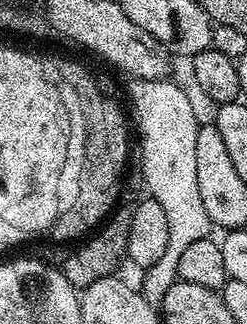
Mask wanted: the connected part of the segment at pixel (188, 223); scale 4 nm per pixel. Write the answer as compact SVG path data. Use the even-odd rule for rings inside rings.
M133 78L128 83L132 119L140 131L142 149L142 173L149 196L162 206L169 224L169 242L162 258L143 272L140 290L148 303L159 306L166 291L178 279L179 257L192 243L209 236L212 224L202 204L198 190L195 144L199 124L194 117L190 100L173 80L140 80Z

